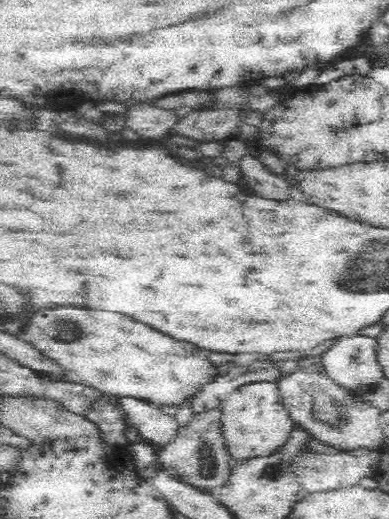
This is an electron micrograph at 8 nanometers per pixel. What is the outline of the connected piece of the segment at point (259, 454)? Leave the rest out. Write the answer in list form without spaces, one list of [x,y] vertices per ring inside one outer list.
[[[259,382],[243,386],[226,398],[224,414],[220,419],[219,429],[222,435],[219,439],[223,441],[224,447],[227,448],[227,455],[236,463],[241,464],[249,460],[267,460],[280,455],[287,447],[297,427],[298,425],[291,419],[288,409],[282,402],[276,382]]]

